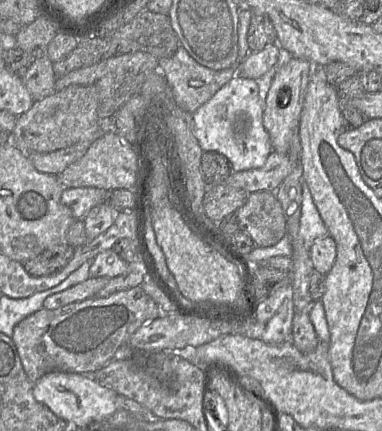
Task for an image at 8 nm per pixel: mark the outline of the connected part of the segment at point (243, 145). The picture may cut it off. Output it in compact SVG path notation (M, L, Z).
M236 76L193 114L194 134L204 152L218 152L231 163L233 172L262 167L272 149L263 124L263 104L258 83Z

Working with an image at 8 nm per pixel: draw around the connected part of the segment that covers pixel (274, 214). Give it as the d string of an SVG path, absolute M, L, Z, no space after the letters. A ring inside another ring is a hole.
M273 192L250 193L235 215L239 229L251 237L255 247L273 246L287 232L281 203Z

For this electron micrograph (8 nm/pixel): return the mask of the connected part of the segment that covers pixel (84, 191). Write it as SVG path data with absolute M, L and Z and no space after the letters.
M95 187L67 188L62 192L61 201L71 210L76 220L84 220L93 207L108 201L109 194L110 191Z

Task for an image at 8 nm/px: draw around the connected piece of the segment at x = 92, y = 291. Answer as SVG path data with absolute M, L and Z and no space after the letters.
M114 277L88 278L64 291L47 297L43 308L54 310L65 305L93 298Z

